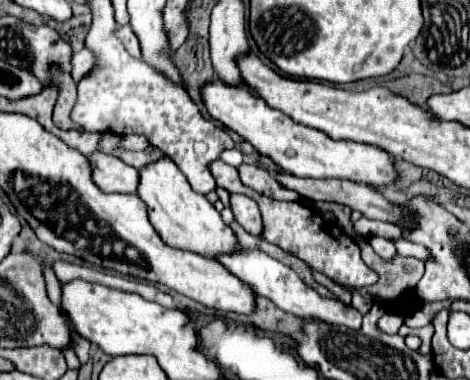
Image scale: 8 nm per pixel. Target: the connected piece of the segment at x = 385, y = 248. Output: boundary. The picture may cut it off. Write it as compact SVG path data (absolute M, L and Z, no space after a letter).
M372 237L369 240L373 250L384 260L391 260L396 254L394 244L382 237Z

